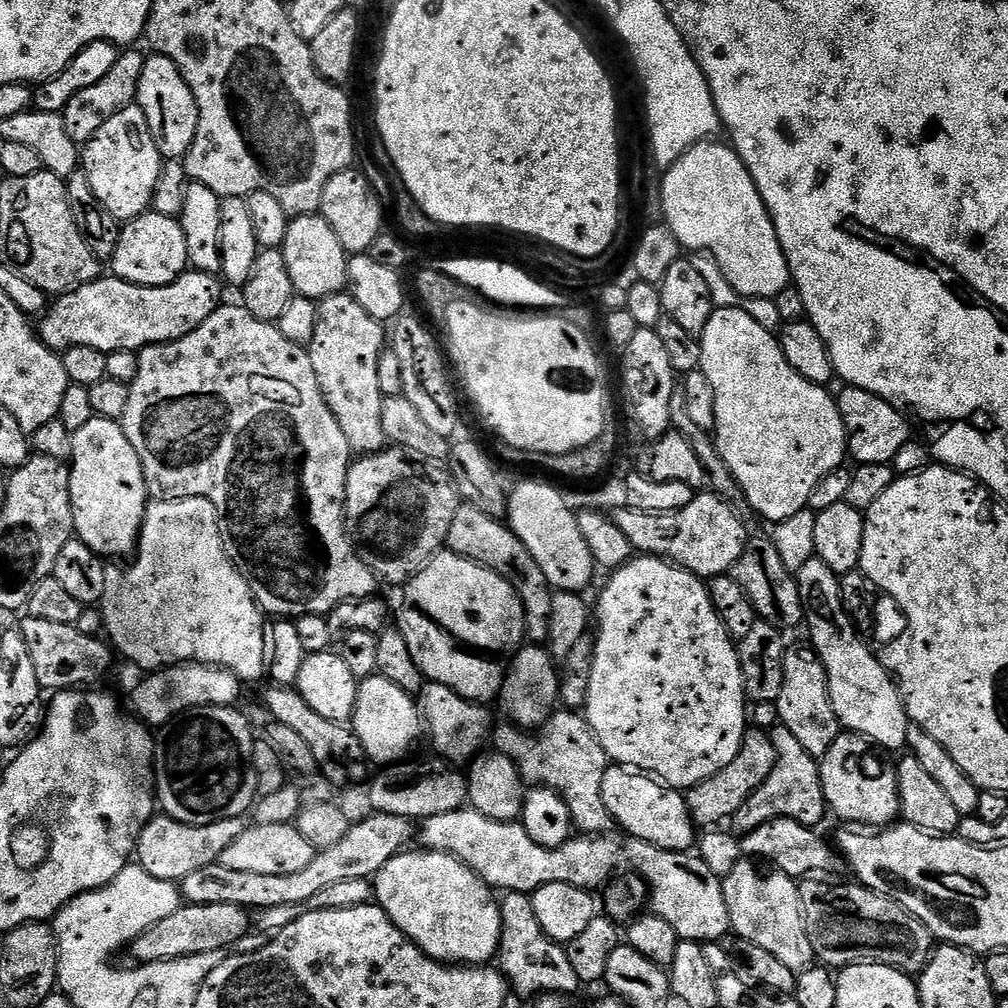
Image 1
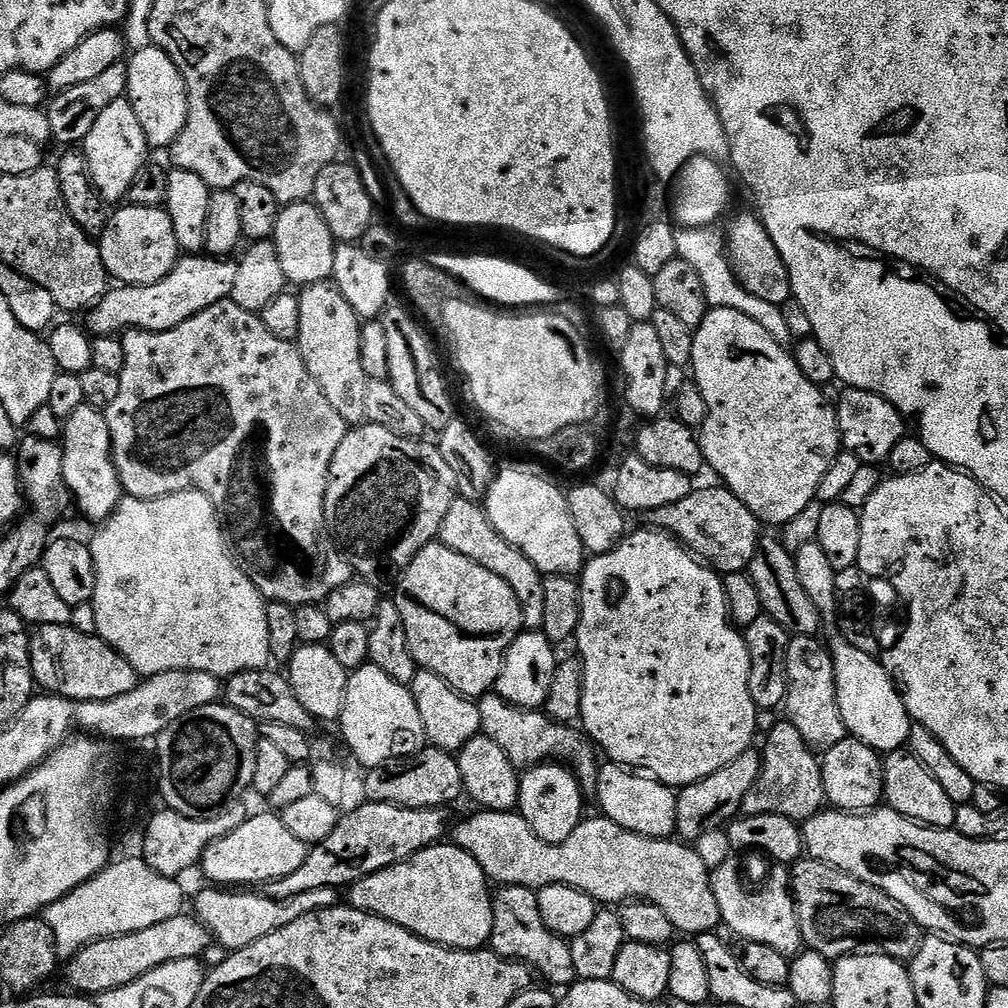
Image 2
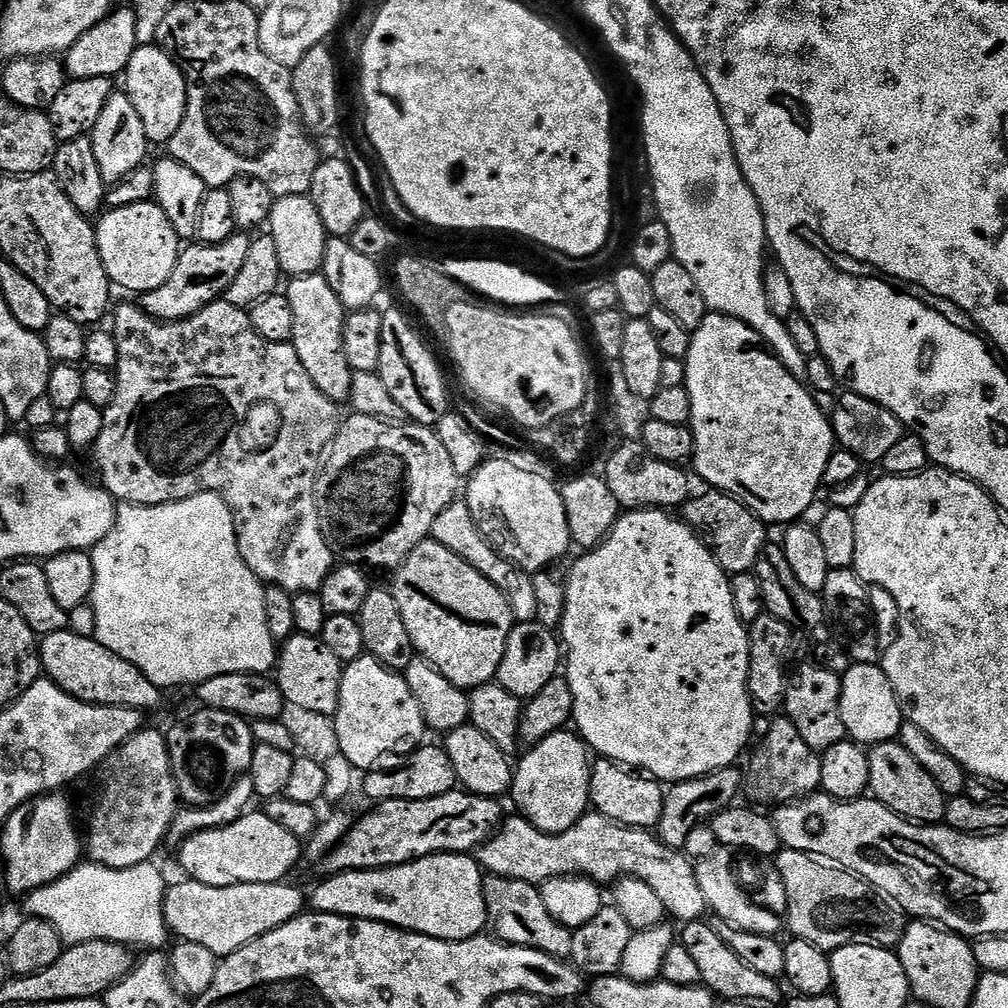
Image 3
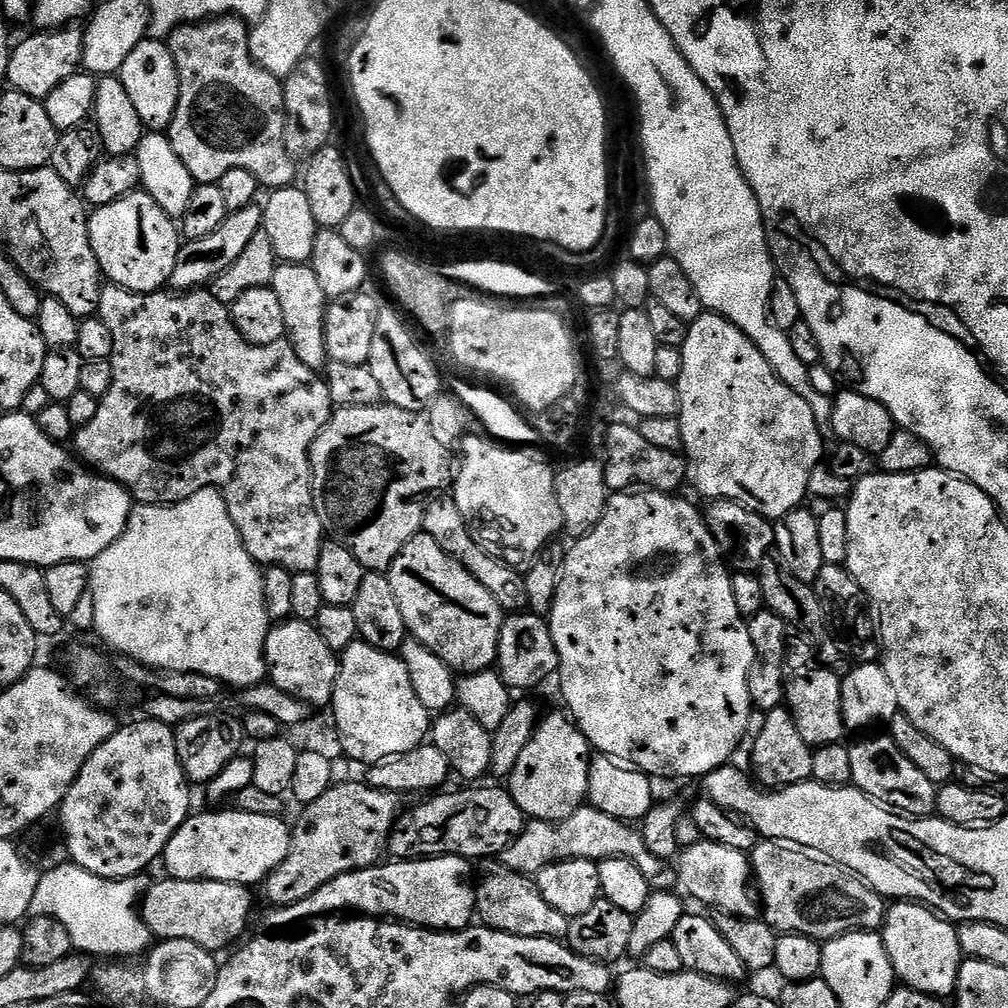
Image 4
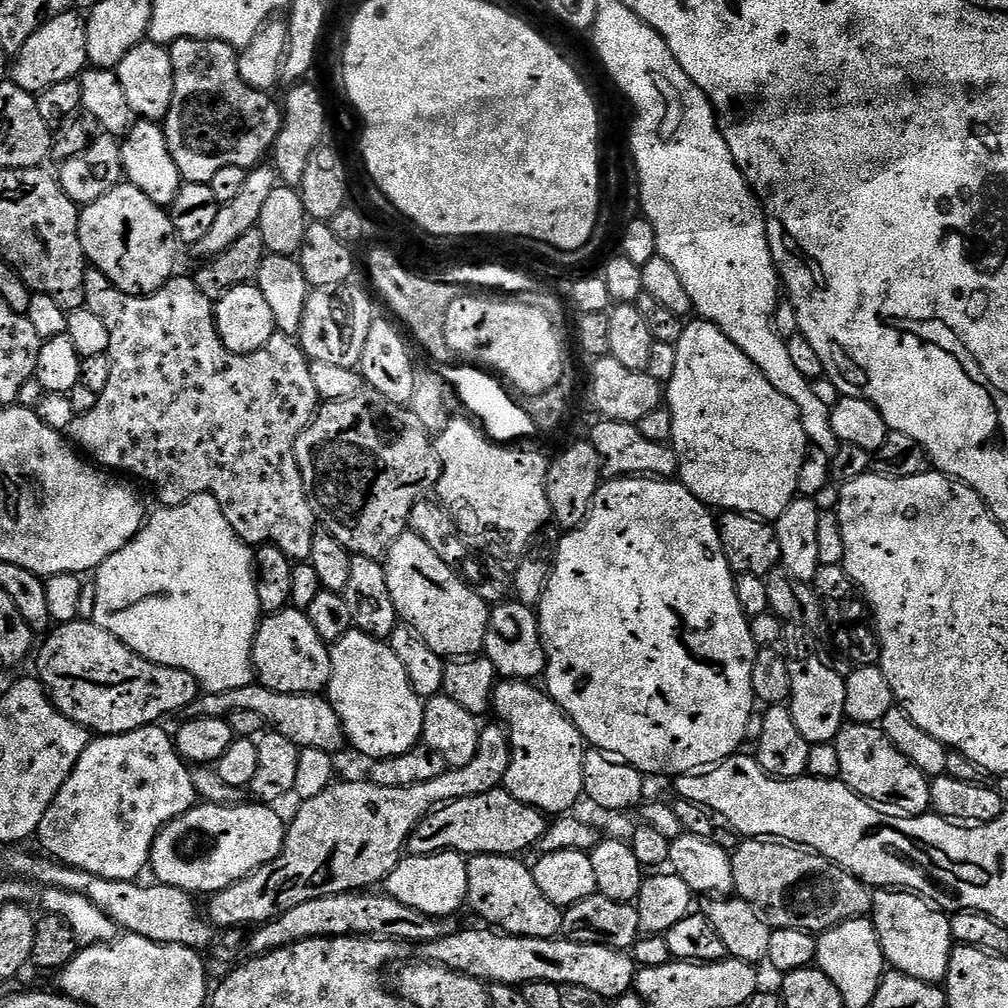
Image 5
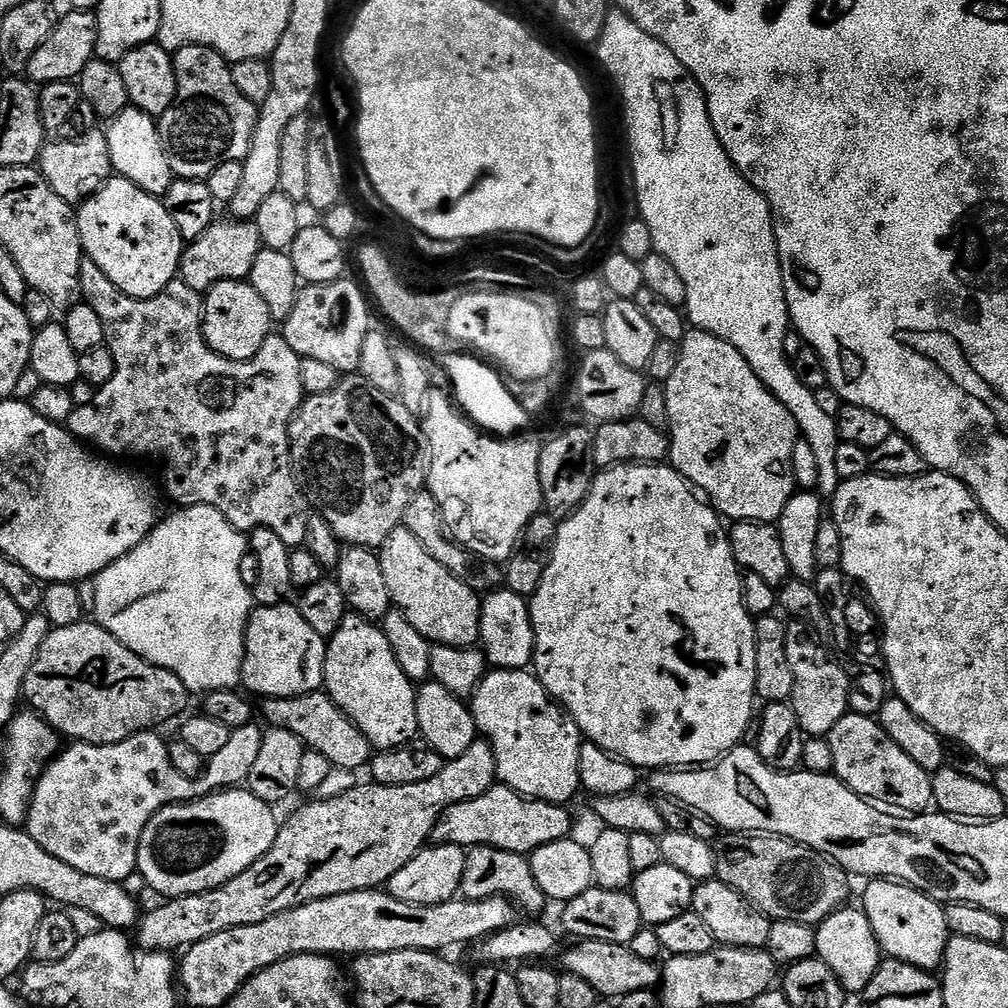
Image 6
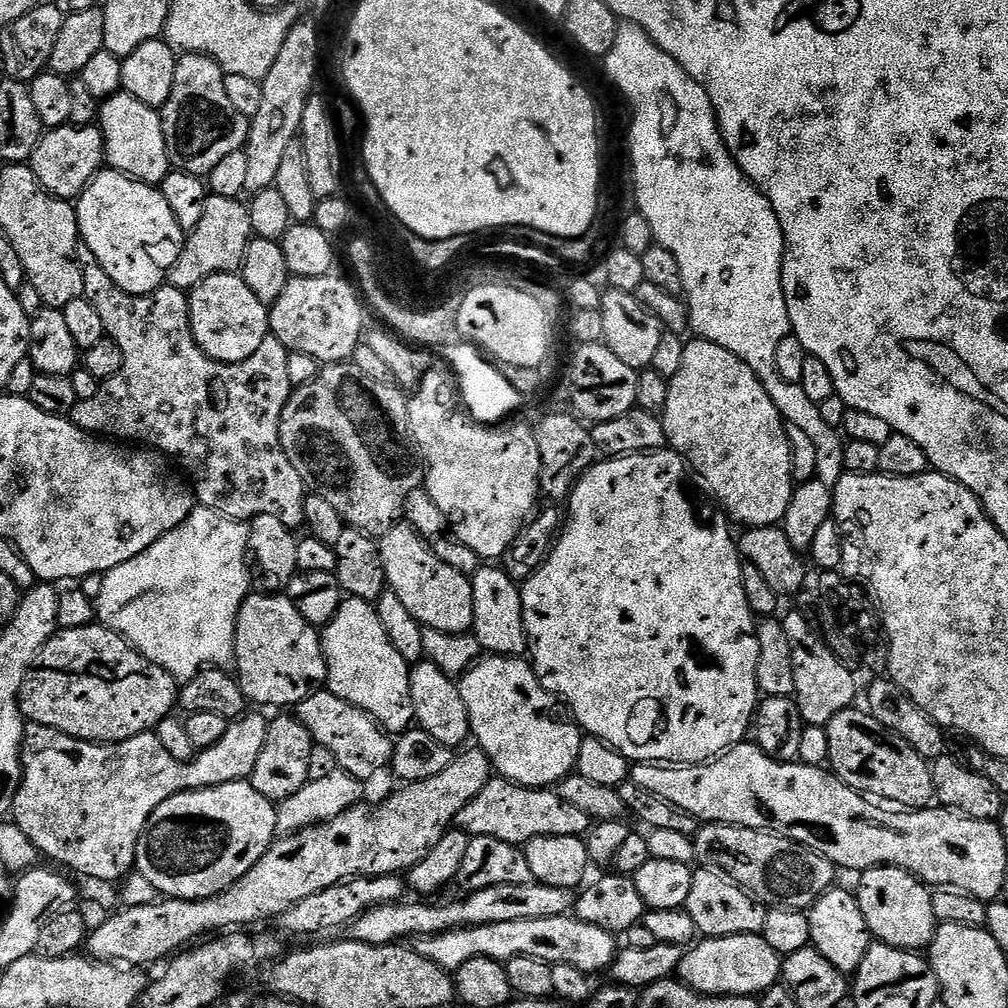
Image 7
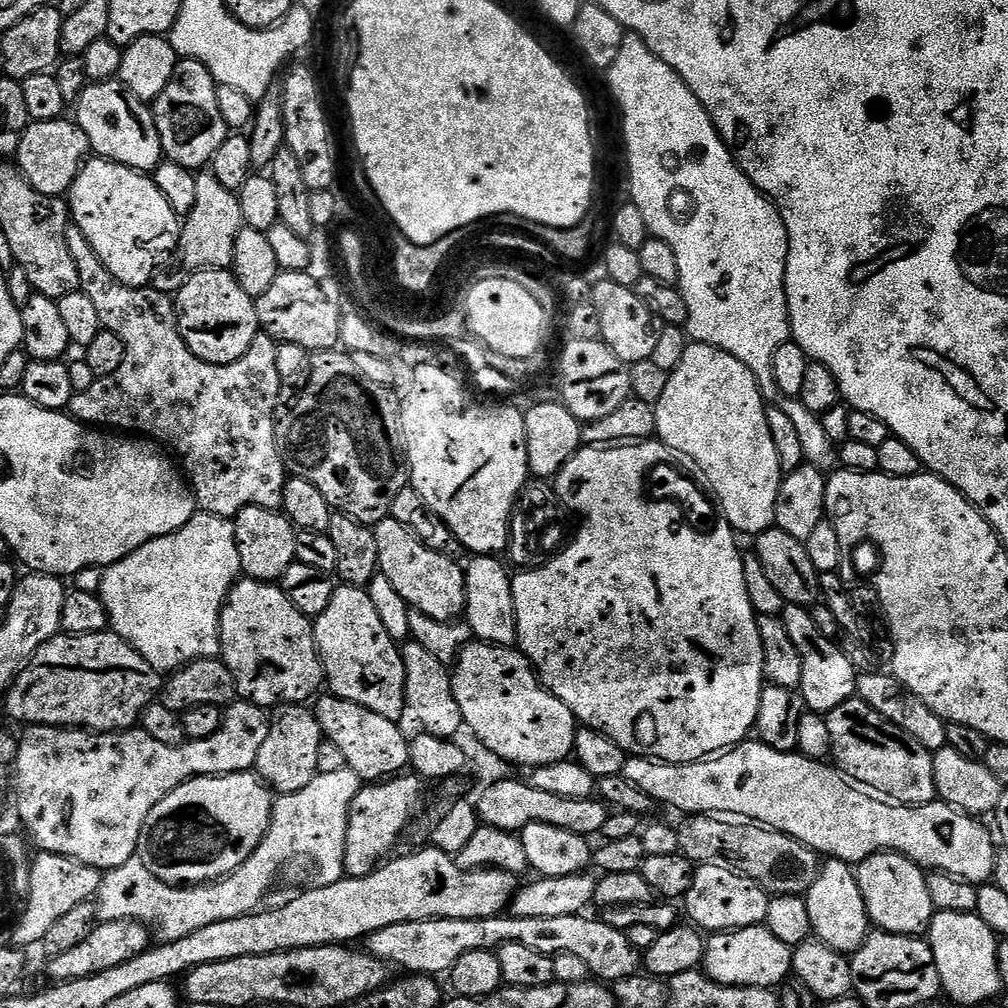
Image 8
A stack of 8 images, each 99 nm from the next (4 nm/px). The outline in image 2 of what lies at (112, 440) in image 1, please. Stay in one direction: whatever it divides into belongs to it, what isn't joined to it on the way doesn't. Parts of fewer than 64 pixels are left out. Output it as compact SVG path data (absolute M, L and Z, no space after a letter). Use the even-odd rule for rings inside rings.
M79 406L62 424L64 450L64 487L76 499L80 512L88 520L103 522L116 511L122 499L122 489L116 463L112 457L112 439L108 417L101 409Z

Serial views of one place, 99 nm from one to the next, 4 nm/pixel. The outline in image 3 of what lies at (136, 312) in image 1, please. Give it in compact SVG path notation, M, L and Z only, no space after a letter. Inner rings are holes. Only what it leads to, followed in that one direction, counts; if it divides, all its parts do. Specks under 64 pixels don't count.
M237 230L224 242L217 244L189 243L180 253L174 266L174 274L170 274L170 278L166 278L162 286L143 293L138 300L139 307L156 320L165 322L193 316L198 310L221 299L227 293L230 282L234 282L234 278L246 263L246 253L249 252L252 241L253 237L249 233Z

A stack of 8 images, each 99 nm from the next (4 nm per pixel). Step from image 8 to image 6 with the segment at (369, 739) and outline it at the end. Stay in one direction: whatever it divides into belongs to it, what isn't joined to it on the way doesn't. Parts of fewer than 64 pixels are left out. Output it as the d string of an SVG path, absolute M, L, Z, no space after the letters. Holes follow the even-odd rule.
M321 690L294 698L265 699L263 704L264 716L271 727L290 730L290 734L294 734L303 742L305 749L326 754L333 768L359 773L360 768L369 767L374 755L372 744L356 723L328 697L327 692Z

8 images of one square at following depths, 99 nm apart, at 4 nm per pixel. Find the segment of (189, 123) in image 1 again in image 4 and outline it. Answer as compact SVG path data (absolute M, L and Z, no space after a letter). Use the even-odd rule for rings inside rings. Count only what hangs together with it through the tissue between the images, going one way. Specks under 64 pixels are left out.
M146 38L136 47L134 54L126 58L126 62L118 73L122 86L126 86L126 94L130 94L130 103L138 118L142 118L148 132L163 133L172 125L172 119L180 97L180 79L174 66L174 58L170 54L164 40Z

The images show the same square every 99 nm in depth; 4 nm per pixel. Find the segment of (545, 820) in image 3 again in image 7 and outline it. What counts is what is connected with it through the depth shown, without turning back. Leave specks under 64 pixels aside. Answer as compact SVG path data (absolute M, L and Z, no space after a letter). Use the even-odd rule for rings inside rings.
M485 655L466 675L459 677L458 683L462 702L466 702L470 714L471 739L488 755L497 777L521 784L523 788L552 788L576 772L582 729L569 719L561 701L542 687L527 659Z

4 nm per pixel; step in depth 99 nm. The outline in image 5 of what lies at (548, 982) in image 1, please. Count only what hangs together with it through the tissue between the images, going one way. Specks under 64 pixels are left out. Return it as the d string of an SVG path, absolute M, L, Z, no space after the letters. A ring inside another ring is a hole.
M498 854L467 857L467 907L472 907L473 914L481 916L485 925L509 936L543 940L559 937L564 927L564 913L557 904L550 902L550 898L546 898L546 894L542 894L542 890L538 890L531 867L522 861L515 856Z

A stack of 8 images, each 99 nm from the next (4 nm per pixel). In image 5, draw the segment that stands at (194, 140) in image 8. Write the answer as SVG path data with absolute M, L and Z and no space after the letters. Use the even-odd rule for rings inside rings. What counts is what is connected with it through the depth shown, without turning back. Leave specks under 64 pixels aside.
M186 38L185 40L175 40L168 48L168 53L174 66L174 102L170 106L167 118L162 121L162 127L164 129L164 137L168 143L168 149L178 166L181 177L190 184L211 184L214 174L218 174L218 170L224 169L225 166L242 166L251 170L263 165L269 159L272 149L276 147L276 139L280 133L282 123L282 108L279 103L276 102L275 104L271 100L271 95L268 92L259 92L257 88L250 86L240 77L240 71L238 70L240 58L237 49L231 48L226 42L218 42L217 40Z

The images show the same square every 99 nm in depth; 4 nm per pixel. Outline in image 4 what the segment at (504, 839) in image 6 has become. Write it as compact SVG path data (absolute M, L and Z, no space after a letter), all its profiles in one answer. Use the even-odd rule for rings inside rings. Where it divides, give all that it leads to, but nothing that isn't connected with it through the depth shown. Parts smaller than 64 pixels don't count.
M464 786L461 792L441 791L439 794L429 795L421 804L416 804L412 809L401 811L392 826L392 834L388 838L387 851L393 852L396 860L415 860L430 856L462 856L469 862L483 861L485 858L499 857L522 834L526 817L524 812L514 802L514 798L508 793L507 787L500 788L476 788L480 786Z

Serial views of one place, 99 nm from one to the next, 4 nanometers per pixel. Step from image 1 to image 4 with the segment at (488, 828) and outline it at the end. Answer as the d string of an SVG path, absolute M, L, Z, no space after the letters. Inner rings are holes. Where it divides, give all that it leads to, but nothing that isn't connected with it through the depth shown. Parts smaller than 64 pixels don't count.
M591 806L579 808L570 818L565 820L533 820L524 825L522 834L506 846L502 854L502 862L510 870L520 872L524 876L535 877L546 866L555 864L558 860L594 860L621 856L638 866L642 874L646 874L649 884L656 890L668 890L677 883L678 876L666 866L665 861L655 856L646 846L644 833L631 823L610 818L610 814L602 814L602 810Z

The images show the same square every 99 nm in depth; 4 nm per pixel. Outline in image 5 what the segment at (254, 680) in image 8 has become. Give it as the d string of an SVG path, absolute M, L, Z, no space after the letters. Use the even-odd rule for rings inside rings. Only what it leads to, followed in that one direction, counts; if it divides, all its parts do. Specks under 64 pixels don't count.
M289 606L261 619L252 643L252 667L259 684L275 692L320 694L332 677L332 653L329 645L318 638L318 630L314 630L307 611Z

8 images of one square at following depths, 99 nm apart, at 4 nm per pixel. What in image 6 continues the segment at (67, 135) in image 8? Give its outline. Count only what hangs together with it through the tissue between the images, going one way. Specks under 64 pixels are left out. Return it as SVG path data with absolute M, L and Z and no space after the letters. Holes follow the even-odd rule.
M97 127L90 130L90 134L82 134L82 138L57 139L55 143L45 143L40 152L40 173L44 175L46 182L50 182L50 190L54 190L58 198L73 206L79 206L95 192L102 190L102 186L106 186L106 182L114 175L107 131Z

